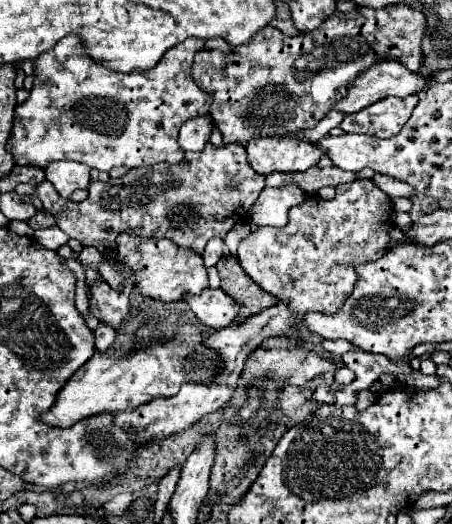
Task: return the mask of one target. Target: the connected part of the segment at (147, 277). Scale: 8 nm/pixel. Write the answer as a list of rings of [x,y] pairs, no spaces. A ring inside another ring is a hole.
[[[121,233],[117,237],[117,253],[119,253],[117,261],[129,265],[135,271],[135,285],[147,297],[161,301],[177,301],[181,299],[183,293],[199,295],[205,287],[209,287],[203,255],[195,253],[195,249],[183,249],[175,245],[175,241],[171,239],[131,237],[129,233]]]

